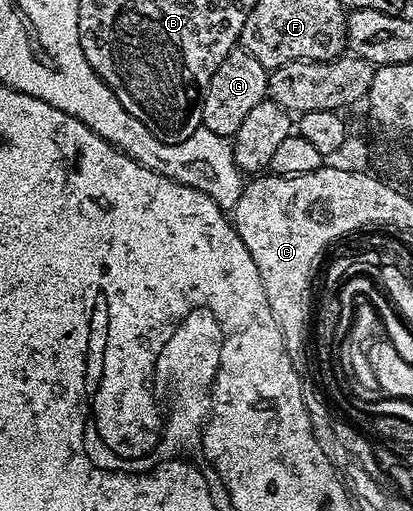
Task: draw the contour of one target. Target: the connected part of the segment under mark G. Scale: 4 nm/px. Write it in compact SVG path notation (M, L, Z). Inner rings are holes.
M244 48L230 50L226 59L222 59L218 71L214 71L208 90L204 92L203 128L214 131L214 135L222 135L229 139L235 137L246 115L250 115L250 111L254 111L254 107L258 107L258 103L262 103L268 97L268 75L269 70Z

